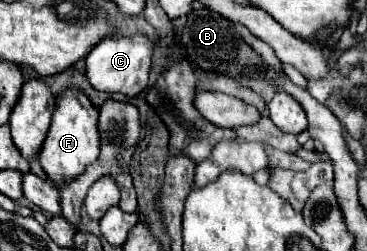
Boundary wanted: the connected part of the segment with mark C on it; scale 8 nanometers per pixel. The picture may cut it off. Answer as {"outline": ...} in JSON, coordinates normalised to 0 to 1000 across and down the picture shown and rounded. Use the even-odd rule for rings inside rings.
{"outline":[[[338,143],[278,159],[256,199],[234,223],[234,311],[245,343],[267,367],[294,375],[343,375],[349,390],[376,382],[403,343],[403,279],[409,279],[414,183],[392,143]]]}

